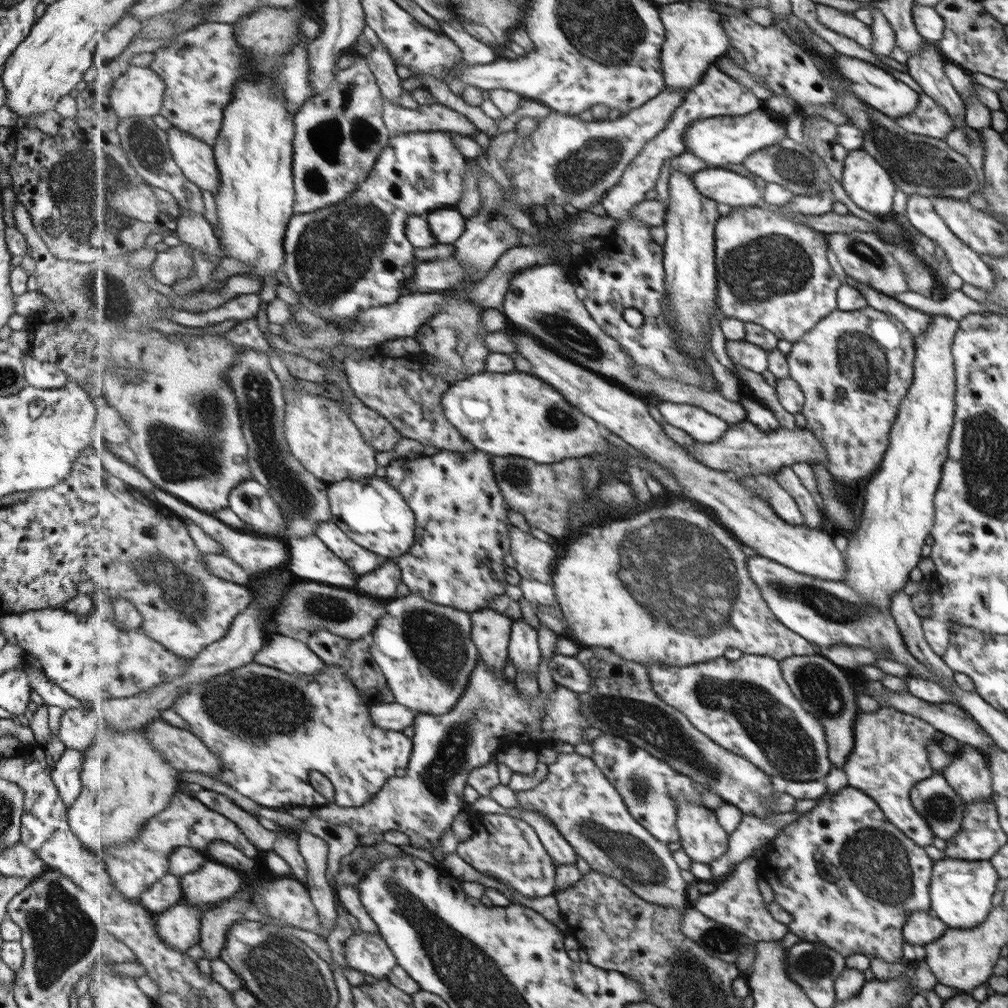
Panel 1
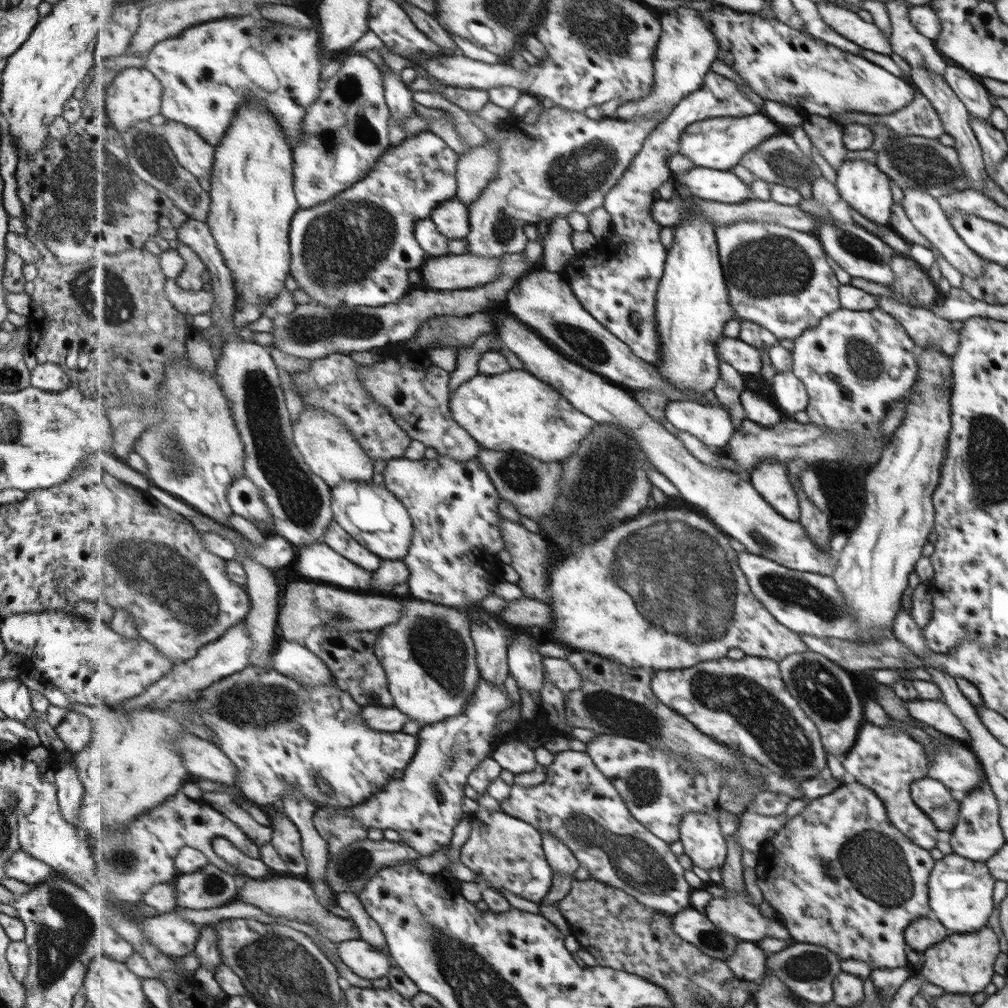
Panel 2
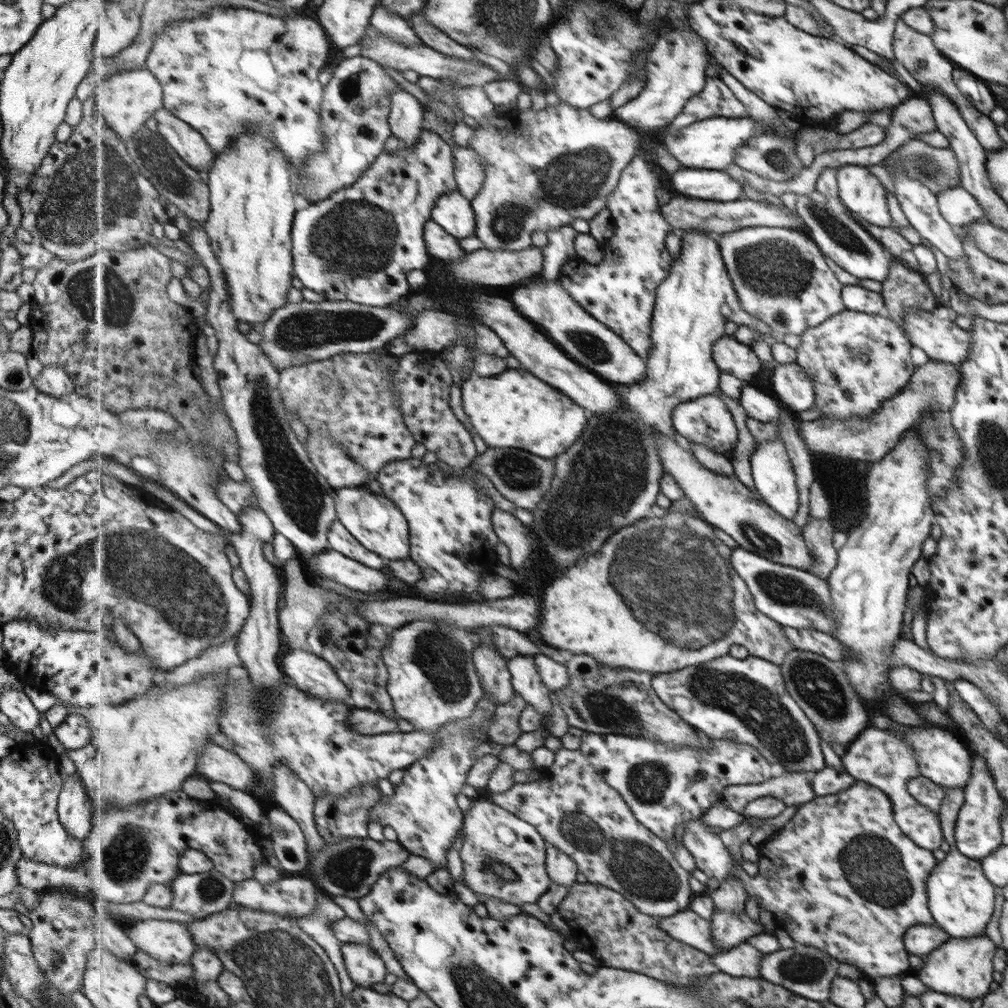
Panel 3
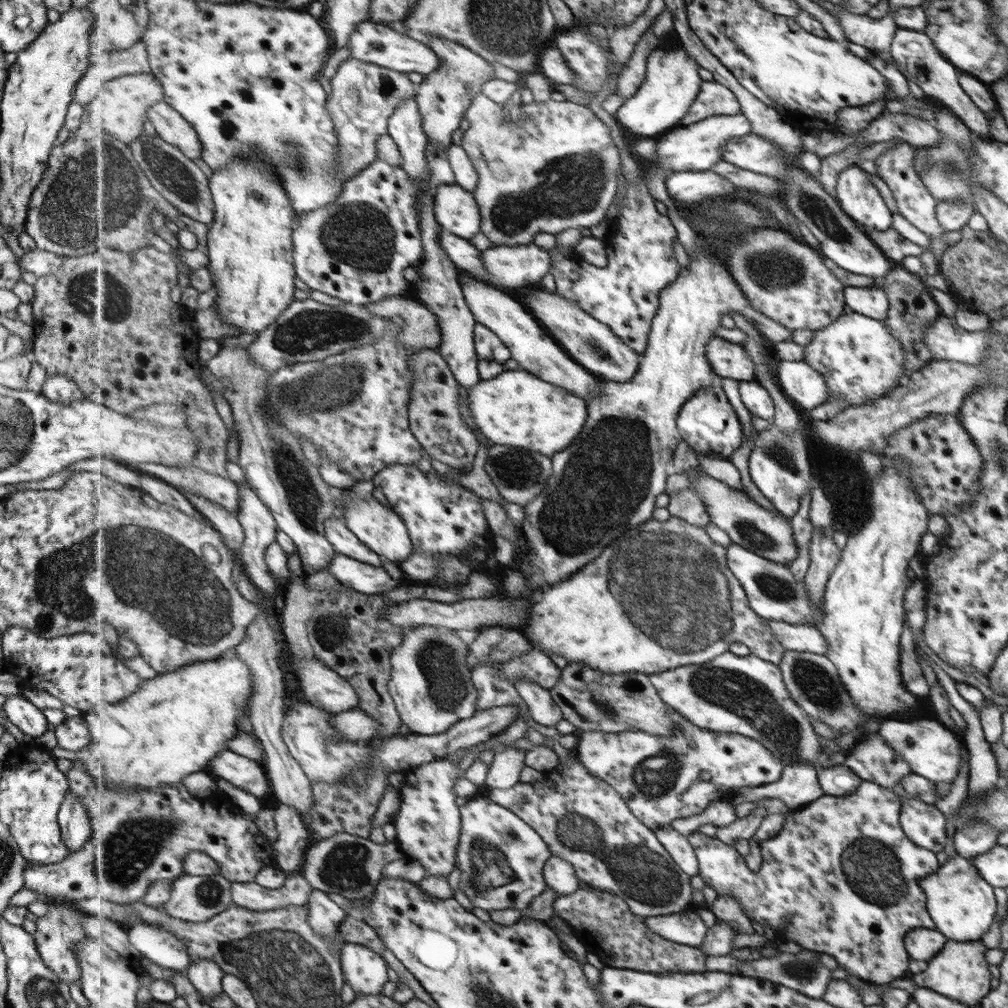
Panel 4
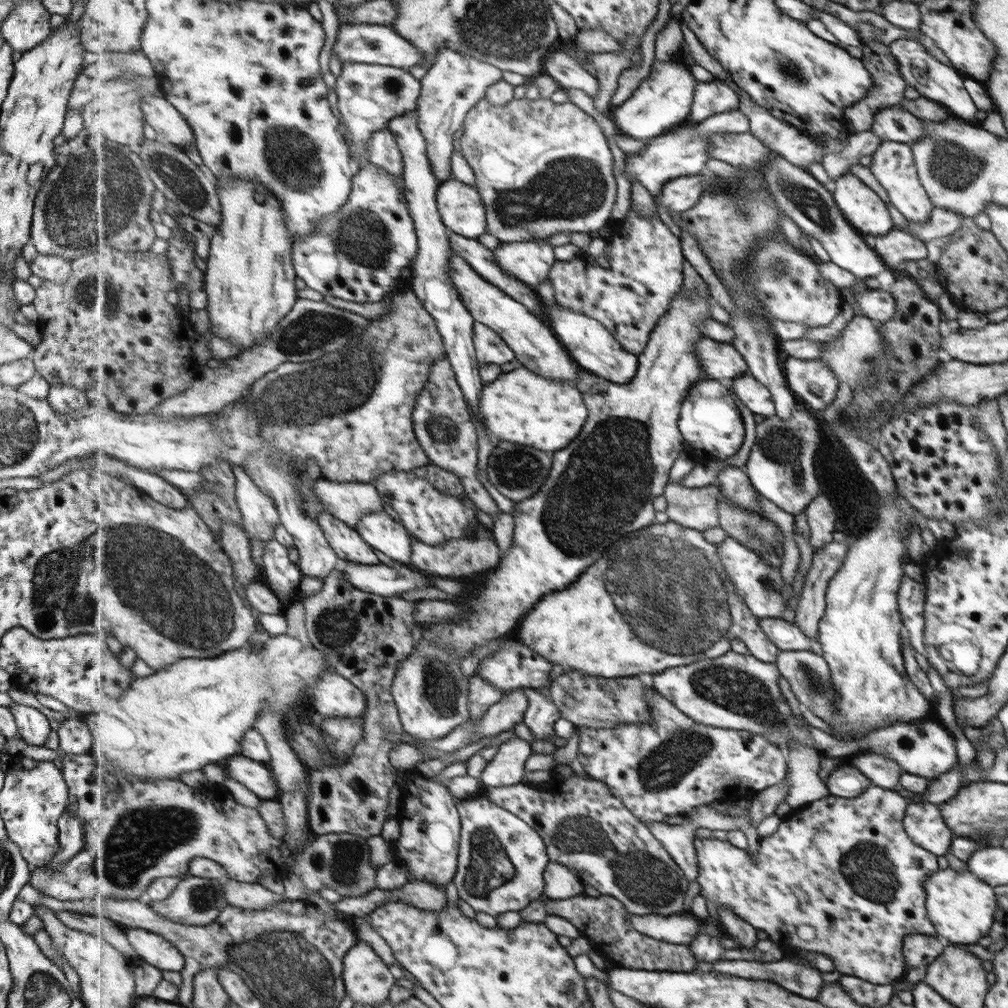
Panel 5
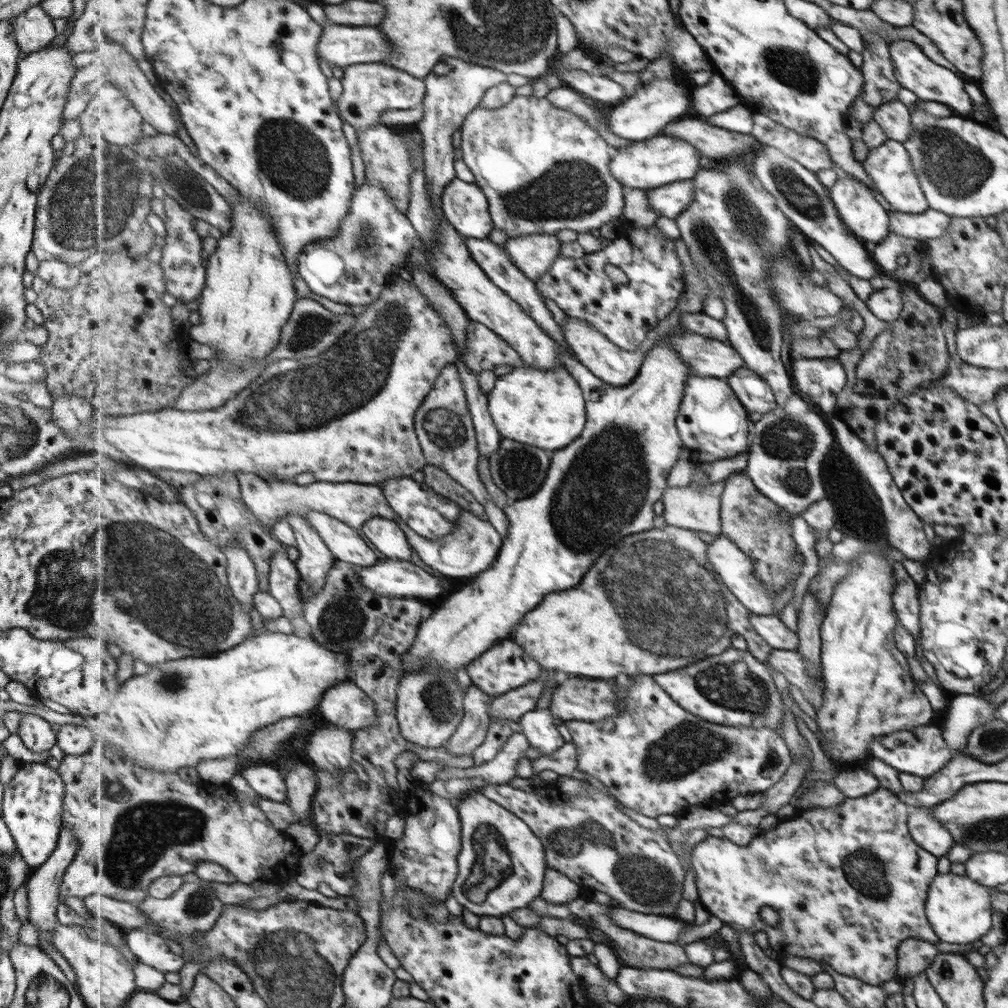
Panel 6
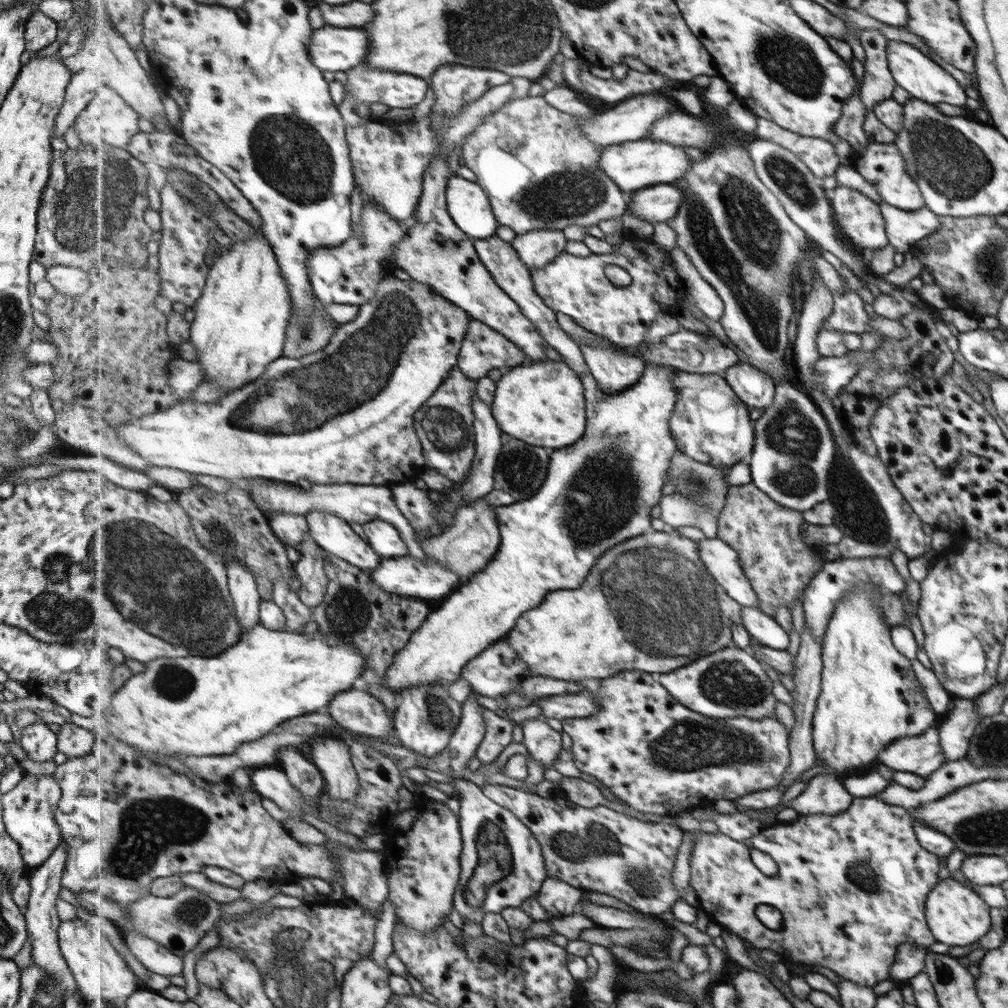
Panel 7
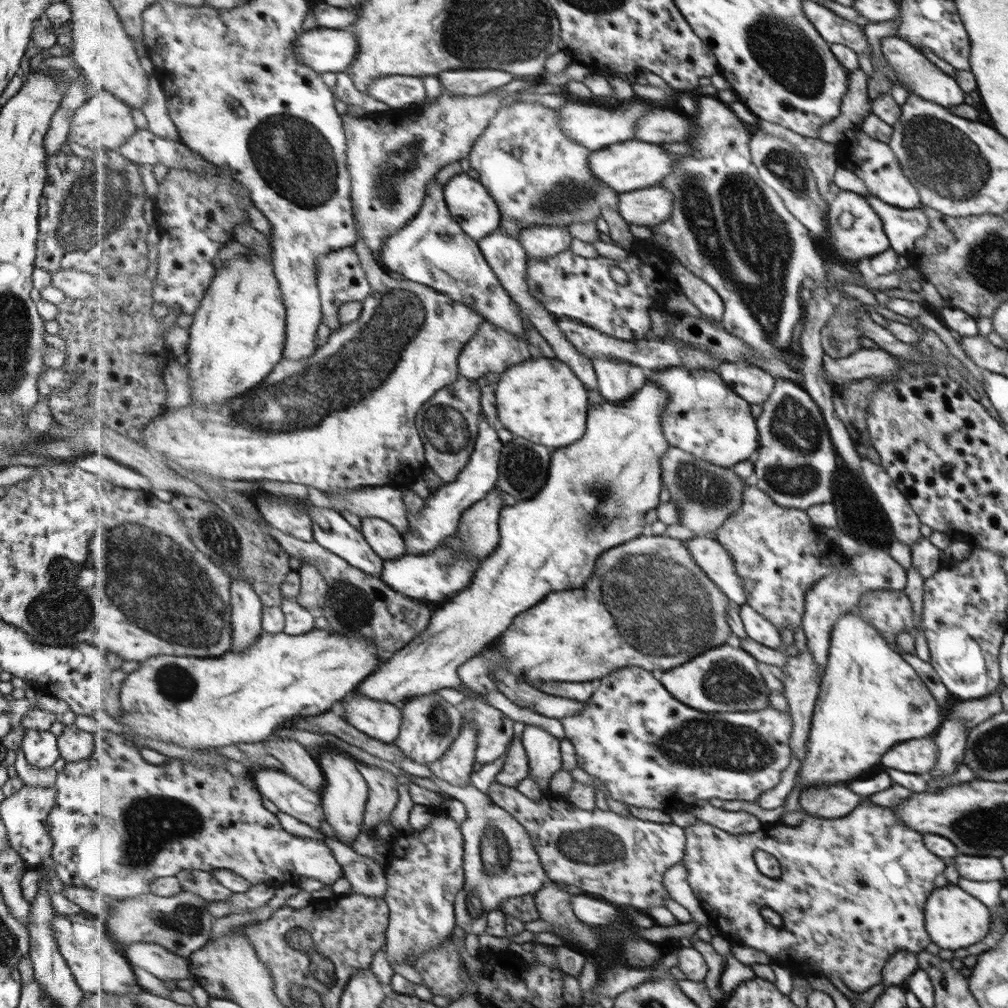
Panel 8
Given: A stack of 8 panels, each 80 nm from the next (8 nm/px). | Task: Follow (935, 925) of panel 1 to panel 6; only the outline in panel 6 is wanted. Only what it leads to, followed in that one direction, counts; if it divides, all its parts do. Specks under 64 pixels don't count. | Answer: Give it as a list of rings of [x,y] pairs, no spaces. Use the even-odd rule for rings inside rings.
[[[906,938],[897,948],[897,975],[909,978],[924,972],[937,953],[939,951],[936,949],[936,944],[917,938]]]

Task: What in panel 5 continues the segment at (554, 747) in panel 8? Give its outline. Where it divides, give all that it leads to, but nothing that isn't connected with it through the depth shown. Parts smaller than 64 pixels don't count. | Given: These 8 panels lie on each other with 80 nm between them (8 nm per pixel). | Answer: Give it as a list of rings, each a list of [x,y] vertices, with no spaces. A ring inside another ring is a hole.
[[[525,688],[530,700],[524,724],[534,734],[536,740],[549,740],[556,748],[564,747],[568,741],[557,737],[555,734],[555,722],[562,717],[562,712],[553,701],[545,699],[539,689]]]

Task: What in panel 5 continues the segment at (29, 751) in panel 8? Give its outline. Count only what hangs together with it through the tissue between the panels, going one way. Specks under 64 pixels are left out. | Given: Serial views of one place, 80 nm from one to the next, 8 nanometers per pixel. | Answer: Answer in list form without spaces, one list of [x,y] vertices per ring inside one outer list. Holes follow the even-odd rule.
[[[15,702],[9,705],[9,710],[16,724],[17,737],[28,745],[43,747],[50,732],[45,716],[35,708]]]

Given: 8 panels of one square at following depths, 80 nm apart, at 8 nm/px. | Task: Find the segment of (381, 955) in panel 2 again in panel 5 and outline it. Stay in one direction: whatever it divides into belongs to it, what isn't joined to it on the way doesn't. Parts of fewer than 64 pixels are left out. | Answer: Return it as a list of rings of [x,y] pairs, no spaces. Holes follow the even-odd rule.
[[[363,940],[346,954],[344,982],[353,1002],[367,1006],[381,1006],[390,1000],[395,986],[389,965]]]

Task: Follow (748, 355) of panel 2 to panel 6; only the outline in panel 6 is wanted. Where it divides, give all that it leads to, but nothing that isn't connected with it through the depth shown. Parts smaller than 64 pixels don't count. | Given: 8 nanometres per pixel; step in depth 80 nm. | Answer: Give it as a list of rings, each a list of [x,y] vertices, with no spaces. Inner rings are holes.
[[[683,333],[682,336],[674,338],[674,350],[683,356],[685,363],[695,371],[695,375],[699,377],[717,377],[727,380],[733,376],[739,368],[746,367],[746,363],[741,354],[737,352],[727,341],[708,338],[696,333]]]

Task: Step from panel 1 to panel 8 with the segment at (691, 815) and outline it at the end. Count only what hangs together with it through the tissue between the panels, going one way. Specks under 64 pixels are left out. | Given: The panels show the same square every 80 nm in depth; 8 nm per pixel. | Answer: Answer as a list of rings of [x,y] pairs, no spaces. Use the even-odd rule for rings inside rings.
[[[865,798],[849,814],[839,818],[826,819],[809,815],[795,826],[761,824],[759,830],[745,836],[729,834],[726,830],[701,819],[693,821],[685,829],[687,846],[684,860],[685,867],[689,871],[690,886],[701,902],[702,908],[711,918],[712,924],[729,942],[751,946],[759,952],[764,952],[769,956],[771,962],[779,963],[779,966],[785,962],[791,962],[795,966],[801,966],[802,964],[809,968],[810,974],[833,976],[833,978],[838,978],[852,992],[863,993],[882,981],[882,966],[898,950],[918,953],[923,951],[925,946],[930,943],[929,935],[926,930],[923,930],[923,904],[926,904],[925,898],[928,898],[929,892],[932,891],[933,884],[931,882],[933,882],[933,878],[943,872],[943,868],[945,868],[943,862],[945,860],[931,854],[922,842],[922,835],[906,826],[905,822],[898,818],[897,811],[892,810],[892,807],[879,806],[878,803]],[[757,850],[762,850],[777,860],[779,869],[781,869],[779,878],[767,878],[759,872],[759,866],[755,862],[755,852]],[[761,908],[771,909],[781,917],[780,931],[772,931],[769,924],[761,918],[761,914],[759,914]]]

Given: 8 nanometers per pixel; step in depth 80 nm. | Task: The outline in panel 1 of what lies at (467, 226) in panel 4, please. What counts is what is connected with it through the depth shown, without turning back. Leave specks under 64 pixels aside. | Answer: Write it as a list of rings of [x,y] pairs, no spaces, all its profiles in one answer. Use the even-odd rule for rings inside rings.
[[[457,206],[432,211],[426,219],[431,225],[433,234],[438,238],[439,244],[455,243],[466,232],[467,218]]]

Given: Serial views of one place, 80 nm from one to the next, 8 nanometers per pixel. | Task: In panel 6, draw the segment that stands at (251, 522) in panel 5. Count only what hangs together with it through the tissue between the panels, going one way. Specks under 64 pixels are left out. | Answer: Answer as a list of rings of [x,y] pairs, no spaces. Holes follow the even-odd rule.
[[[237,473],[241,483],[241,498],[247,509],[252,512],[258,522],[267,527],[270,532],[281,517],[288,516],[292,511],[317,511],[346,522],[356,529],[377,516],[397,520],[400,516],[389,506],[380,485],[359,484],[354,482],[323,482],[315,481],[307,485],[277,480],[267,482],[255,473]]]

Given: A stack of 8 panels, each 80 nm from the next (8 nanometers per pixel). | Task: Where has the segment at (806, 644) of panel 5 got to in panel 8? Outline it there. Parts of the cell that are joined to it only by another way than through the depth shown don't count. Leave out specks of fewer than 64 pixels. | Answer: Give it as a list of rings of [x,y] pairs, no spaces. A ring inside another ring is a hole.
[[[749,603],[740,607],[739,614],[746,634],[752,640],[772,649],[776,649],[781,644],[779,630],[765,620]]]

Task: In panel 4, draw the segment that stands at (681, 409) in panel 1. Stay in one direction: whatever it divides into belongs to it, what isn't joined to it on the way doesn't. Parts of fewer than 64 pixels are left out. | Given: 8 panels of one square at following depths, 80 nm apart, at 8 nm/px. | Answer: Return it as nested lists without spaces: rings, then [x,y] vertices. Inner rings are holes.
[[[720,385],[711,386],[707,390],[699,390],[693,398],[683,405],[678,417],[678,428],[682,438],[686,440],[696,452],[715,458],[729,458],[735,454],[744,443],[743,426],[735,408],[731,406],[725,390]]]

